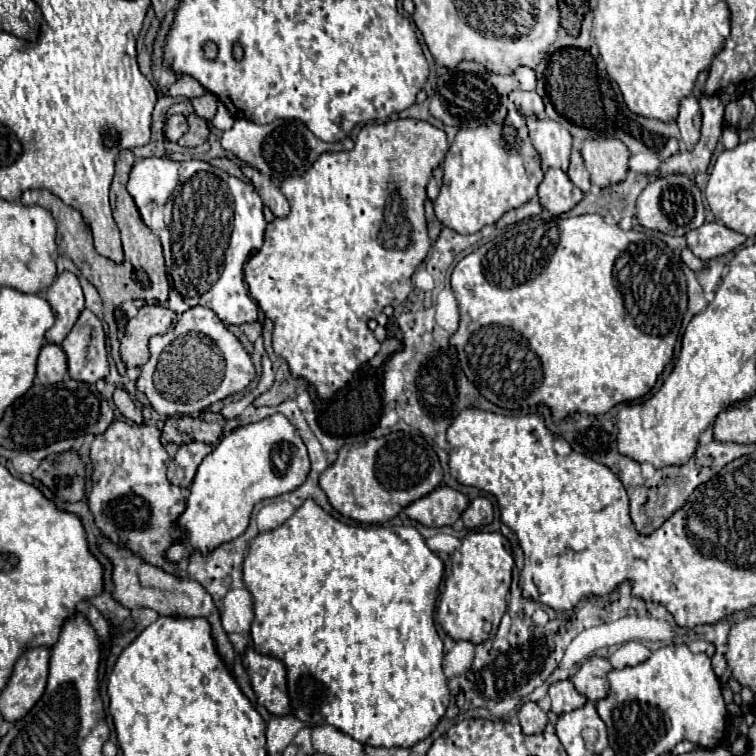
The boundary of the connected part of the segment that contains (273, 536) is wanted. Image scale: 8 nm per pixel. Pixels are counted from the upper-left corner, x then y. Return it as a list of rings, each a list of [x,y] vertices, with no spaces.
[[[304,500],[304,504],[276,530],[258,534],[250,544],[250,554],[244,560],[244,584],[254,598],[254,622],[252,622],[252,646],[256,652],[278,658],[286,666],[288,678],[288,696],[292,716],[300,722],[310,722],[316,726],[330,724],[340,732],[360,740],[370,746],[386,746],[386,748],[410,748],[416,742],[428,738],[432,730],[438,726],[440,718],[446,712],[450,702],[450,692],[446,684],[446,676],[442,672],[442,640],[434,628],[434,608],[440,590],[440,582],[444,576],[442,560],[426,546],[422,534],[412,526],[348,526],[330,514],[326,514],[314,500]]]

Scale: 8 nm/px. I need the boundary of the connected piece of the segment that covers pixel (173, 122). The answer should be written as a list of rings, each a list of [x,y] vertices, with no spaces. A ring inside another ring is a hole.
[[[174,114],[168,118],[168,128],[166,128],[166,138],[170,142],[178,142],[178,138],[188,130],[186,118],[182,114]]]

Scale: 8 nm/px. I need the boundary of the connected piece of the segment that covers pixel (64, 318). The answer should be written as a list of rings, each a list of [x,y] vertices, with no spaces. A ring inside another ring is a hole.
[[[62,272],[46,290],[46,300],[54,312],[54,326],[46,332],[46,340],[52,344],[62,344],[84,310],[84,296],[78,278],[70,272]]]

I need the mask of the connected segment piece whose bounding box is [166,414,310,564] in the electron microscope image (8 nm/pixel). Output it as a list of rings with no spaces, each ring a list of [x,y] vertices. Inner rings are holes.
[[[274,414],[274,416],[268,416],[260,422],[232,430],[228,436],[222,438],[222,442],[198,466],[198,472],[188,488],[190,494],[186,500],[186,510],[176,520],[176,526],[180,526],[180,530],[184,532],[184,538],[174,540],[170,544],[170,548],[166,550],[166,560],[172,564],[178,564],[186,552],[192,554],[196,550],[202,556],[206,556],[216,546],[234,540],[236,536],[240,536],[246,530],[250,512],[256,502],[260,502],[264,498],[274,498],[274,496],[280,496],[284,492],[298,488],[306,480],[308,472],[310,472],[310,460],[308,460],[306,446],[286,416]]]

